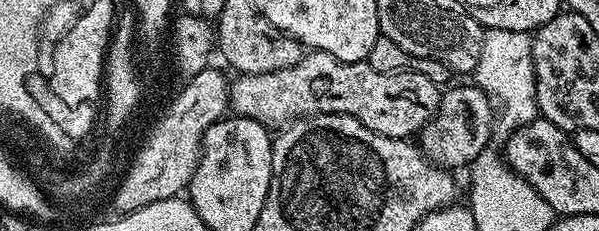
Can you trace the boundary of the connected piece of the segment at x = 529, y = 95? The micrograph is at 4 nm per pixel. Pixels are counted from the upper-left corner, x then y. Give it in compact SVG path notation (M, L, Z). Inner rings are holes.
M488 29L481 43L481 59L473 74L474 84L491 98L497 110L497 129L510 135L523 125L540 116L539 104L535 102L535 72L531 58L531 33Z

